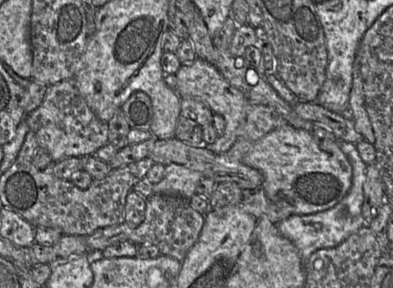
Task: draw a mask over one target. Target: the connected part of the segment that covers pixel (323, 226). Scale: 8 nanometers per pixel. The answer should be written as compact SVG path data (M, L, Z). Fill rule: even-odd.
M339 141L339 148L352 167L352 184L346 196L328 210L307 215L290 215L277 224L280 234L290 240L296 247L303 264L313 252L319 249L337 247L365 225L361 208L364 199L363 184L366 179L367 164L361 159L356 145Z

